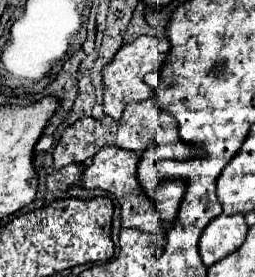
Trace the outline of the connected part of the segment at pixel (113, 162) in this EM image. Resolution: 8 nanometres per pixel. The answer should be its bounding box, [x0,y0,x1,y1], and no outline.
[80,146,186,236]

